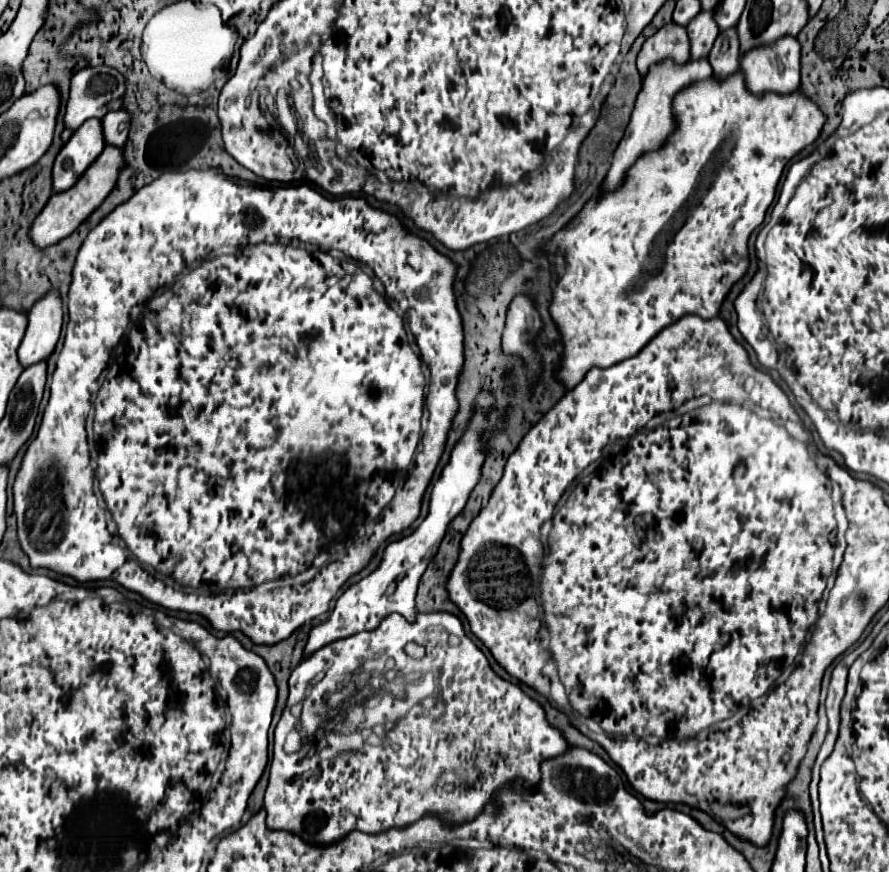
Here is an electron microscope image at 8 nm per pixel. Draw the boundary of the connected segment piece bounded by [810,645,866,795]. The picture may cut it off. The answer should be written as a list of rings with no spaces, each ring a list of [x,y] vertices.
[[[866,645],[850,651],[848,655],[842,657],[842,661],[834,667],[832,671],[832,679],[830,679],[830,687],[828,687],[828,697],[826,697],[826,715],[828,715],[828,733],[826,733],[826,739],[820,747],[820,753],[818,753],[818,759],[814,763],[814,769],[812,769],[812,783],[810,783],[810,795],[816,793],[816,785],[818,785],[818,771],[820,771],[820,765],[830,757],[832,749],[834,749],[834,743],[838,739],[838,729],[840,729],[840,703],[842,703],[842,697],[844,697],[844,689],[846,689],[846,675],[848,675],[848,667],[854,663],[854,659],[860,655],[860,651],[864,649]]]

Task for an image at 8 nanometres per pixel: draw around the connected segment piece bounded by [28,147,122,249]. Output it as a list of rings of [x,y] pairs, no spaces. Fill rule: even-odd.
[[[106,147],[100,157],[86,169],[86,173],[78,179],[78,183],[64,191],[64,193],[54,193],[46,207],[40,211],[40,215],[34,219],[30,231],[28,231],[28,237],[32,241],[32,245],[36,249],[42,249],[42,247],[50,247],[50,245],[56,245],[60,239],[68,237],[70,233],[74,233],[78,229],[78,225],[106,199],[106,195],[112,191],[112,187],[116,185],[116,179],[118,179],[118,171],[122,167],[122,155],[120,155],[120,149],[118,147]]]

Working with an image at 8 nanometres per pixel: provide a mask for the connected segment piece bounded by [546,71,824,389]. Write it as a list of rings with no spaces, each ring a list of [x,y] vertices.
[[[740,71],[724,79],[724,83],[716,83],[716,79],[708,79],[696,87],[688,87],[684,95],[676,97],[676,113],[680,115],[680,131],[676,131],[676,135],[668,139],[668,147],[662,147],[660,151],[654,151],[652,155],[640,159],[640,163],[636,163],[636,167],[632,167],[632,171],[628,173],[628,183],[624,183],[624,187],[620,187],[618,193],[614,191],[612,195],[604,195],[600,201],[592,197],[590,203],[584,205],[584,211],[580,211],[580,215],[572,219],[572,223],[564,227],[564,231],[558,231],[556,239],[552,239],[552,243],[548,243],[546,247],[550,257],[556,253],[556,249],[564,249],[568,259],[568,267],[564,269],[560,281],[554,287],[554,301],[550,305],[552,319],[556,321],[566,347],[564,367],[560,367],[560,375],[564,375],[568,389],[576,387],[576,383],[580,383],[592,367],[612,367],[636,355],[656,333],[660,333],[664,327],[668,327],[670,323],[678,321],[688,313],[696,313],[704,319],[712,319],[718,315],[718,309],[726,293],[730,291],[732,283],[742,279],[742,275],[748,269],[748,237],[764,221],[766,209],[770,207],[776,195],[776,185],[780,181],[784,165],[800,149],[810,145],[818,137],[824,125],[824,117],[820,115],[820,109],[810,99],[804,99],[802,91],[796,91],[788,97],[764,95],[764,99],[756,99],[754,95],[748,95],[748,91],[744,91],[744,79],[740,79]]]

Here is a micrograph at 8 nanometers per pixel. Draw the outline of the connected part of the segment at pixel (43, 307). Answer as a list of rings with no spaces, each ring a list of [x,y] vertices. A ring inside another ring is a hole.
[[[48,293],[28,313],[28,327],[18,349],[20,365],[26,369],[34,363],[46,361],[60,337],[62,329],[62,303],[58,293]]]

